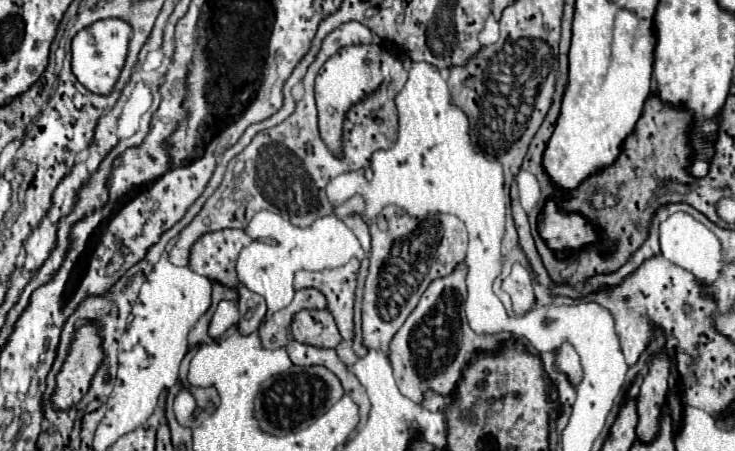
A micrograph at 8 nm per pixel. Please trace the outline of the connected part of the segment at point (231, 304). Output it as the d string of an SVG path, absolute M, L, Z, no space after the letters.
M223 300L217 304L217 310L211 318L209 324L209 336L221 336L225 334L231 326L237 324L239 318L239 308L237 308L237 300Z

